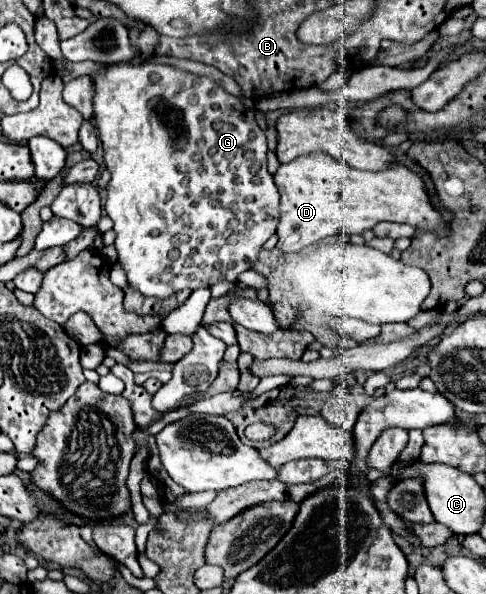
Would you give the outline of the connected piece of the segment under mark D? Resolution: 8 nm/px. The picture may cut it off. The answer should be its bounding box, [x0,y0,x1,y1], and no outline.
[273,156,447,252]

